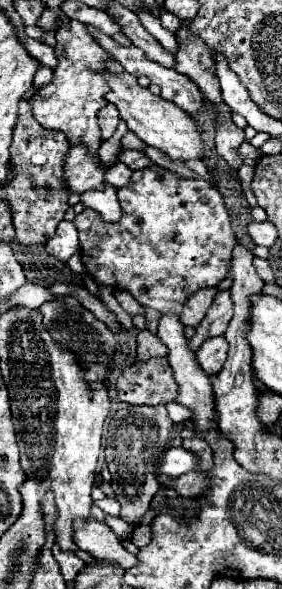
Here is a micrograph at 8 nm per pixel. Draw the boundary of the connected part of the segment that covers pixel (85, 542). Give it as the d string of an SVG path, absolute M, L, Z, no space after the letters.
M79 520L75 524L75 544L89 552L93 558L97 560L103 560L103 562L111 562L111 564L119 564L123 570L129 570L131 566L137 566L139 560L135 554L127 552L119 538L115 536L115 532L103 524L103 522L97 522L97 520Z

